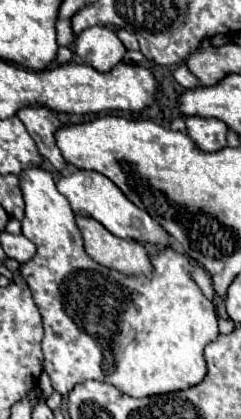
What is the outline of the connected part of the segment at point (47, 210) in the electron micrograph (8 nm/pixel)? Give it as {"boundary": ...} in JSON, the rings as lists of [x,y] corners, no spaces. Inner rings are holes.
{"boundary":[[[26,167],[18,179],[26,203],[22,233],[36,245],[36,255],[20,267],[20,273],[26,279],[32,299],[42,315],[44,369],[50,375],[52,387],[60,395],[66,395],[76,383],[96,379],[116,385],[130,397],[150,397],[198,385],[206,375],[204,347],[216,341],[218,323],[214,305],[202,295],[200,287],[192,279],[194,267],[188,255],[166,247],[150,257],[154,269],[150,277],[124,277],[116,269],[98,265],[84,253],[74,211],[70,209],[68,199],[58,193],[50,171]]]}

